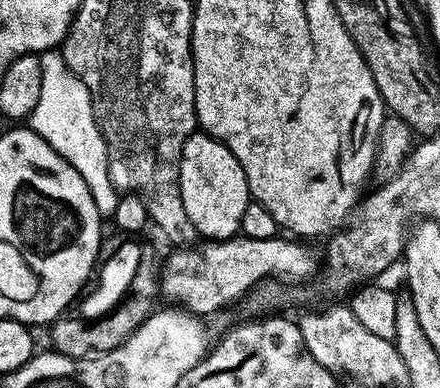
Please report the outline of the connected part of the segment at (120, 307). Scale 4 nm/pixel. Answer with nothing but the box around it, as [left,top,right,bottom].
[49,255,161,358]

